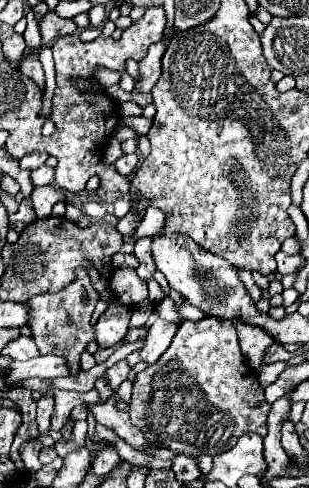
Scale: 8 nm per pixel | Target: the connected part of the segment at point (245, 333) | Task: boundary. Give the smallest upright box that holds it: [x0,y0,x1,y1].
[236,325,274,371]

